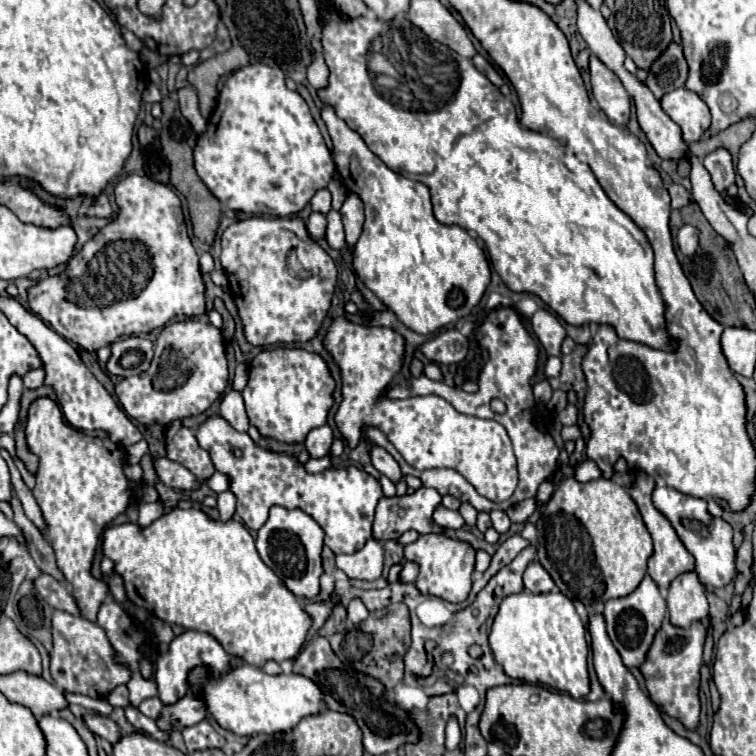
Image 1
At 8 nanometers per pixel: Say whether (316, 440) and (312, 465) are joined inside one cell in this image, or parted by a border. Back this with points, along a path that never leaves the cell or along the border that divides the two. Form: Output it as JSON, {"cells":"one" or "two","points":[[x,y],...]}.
{"cells":"two","points":[[311,457],[313,459],[319,459],[330,455]]}

